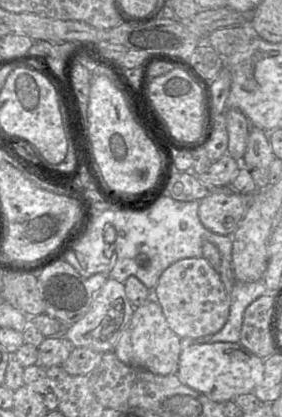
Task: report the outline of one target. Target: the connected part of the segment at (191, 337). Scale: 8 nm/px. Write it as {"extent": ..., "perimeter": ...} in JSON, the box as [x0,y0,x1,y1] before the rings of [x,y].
{"extent":[152,257,230,341],"perimeter":[[[203,257],[181,259],[161,274],[152,291],[170,329],[183,341],[196,341],[219,332],[230,312],[230,297],[220,275]]]}

